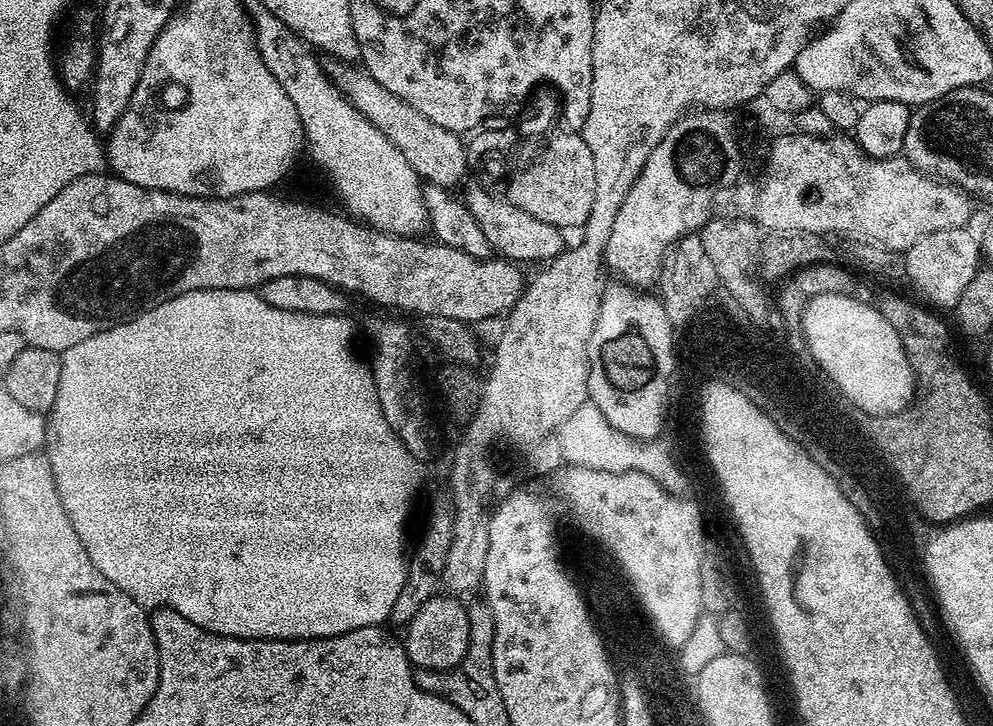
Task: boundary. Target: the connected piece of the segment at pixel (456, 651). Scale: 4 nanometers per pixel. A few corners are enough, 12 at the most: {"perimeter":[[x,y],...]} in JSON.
{"perimeter":[[435,594],[402,636],[409,665],[461,667],[470,649],[468,609]]}

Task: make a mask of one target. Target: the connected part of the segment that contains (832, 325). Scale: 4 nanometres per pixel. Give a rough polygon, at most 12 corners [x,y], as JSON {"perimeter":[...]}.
{"perimeter":[[811,297],[812,341],[858,410],[894,416],[916,376],[875,303]]}

